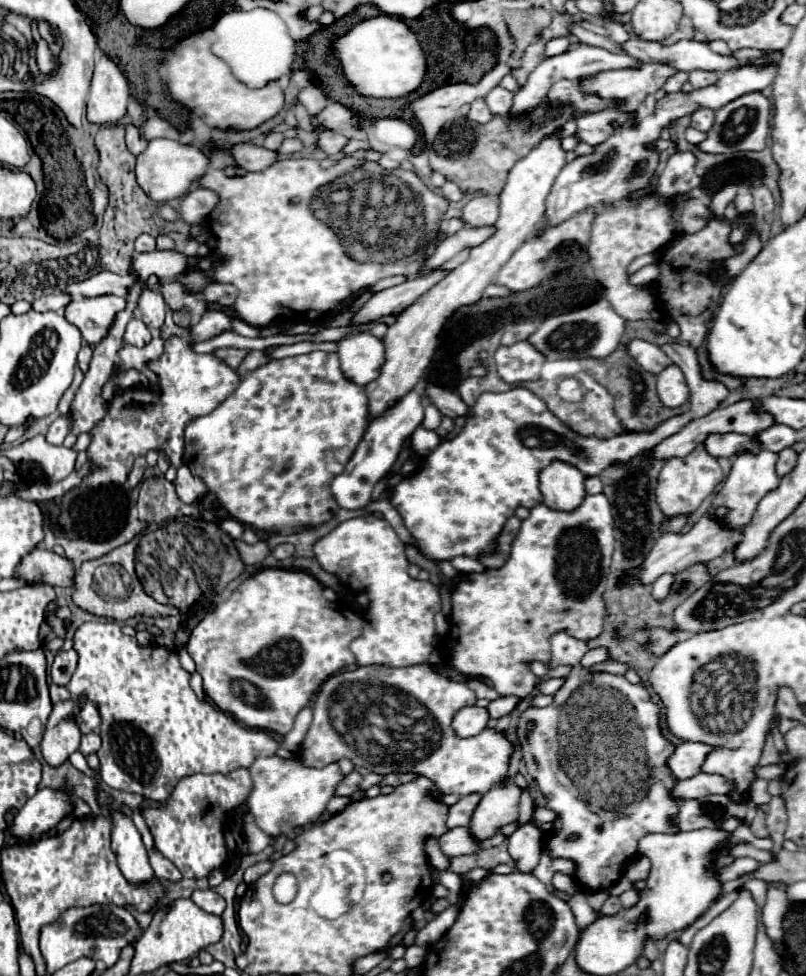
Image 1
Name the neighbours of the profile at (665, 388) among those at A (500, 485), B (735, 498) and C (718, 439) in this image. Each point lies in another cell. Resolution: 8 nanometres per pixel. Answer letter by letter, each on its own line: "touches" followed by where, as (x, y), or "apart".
A: touches (685, 382)
B: apart
C: apart

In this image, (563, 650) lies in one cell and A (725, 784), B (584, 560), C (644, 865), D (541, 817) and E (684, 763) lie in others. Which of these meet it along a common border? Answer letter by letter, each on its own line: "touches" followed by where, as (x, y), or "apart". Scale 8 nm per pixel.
A: touches (674, 794)
B: touches (567, 634)
C: touches (630, 864)
D: touches (550, 809)
E: touches (669, 766)

